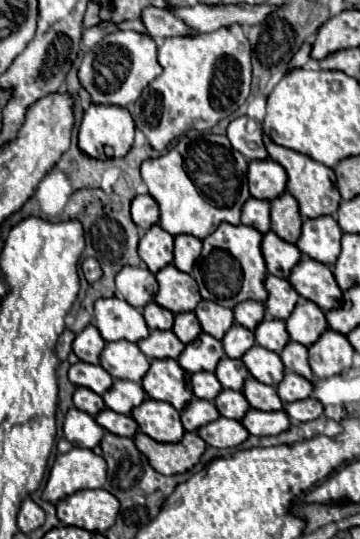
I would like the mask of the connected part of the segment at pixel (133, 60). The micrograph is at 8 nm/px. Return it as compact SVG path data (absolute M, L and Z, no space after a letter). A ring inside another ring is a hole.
M115 30L103 36L83 58L79 66L79 82L89 92L93 104L109 104L127 108L135 104L141 92L161 74L161 66L157 64L157 46L151 36L137 34L133 30Z

